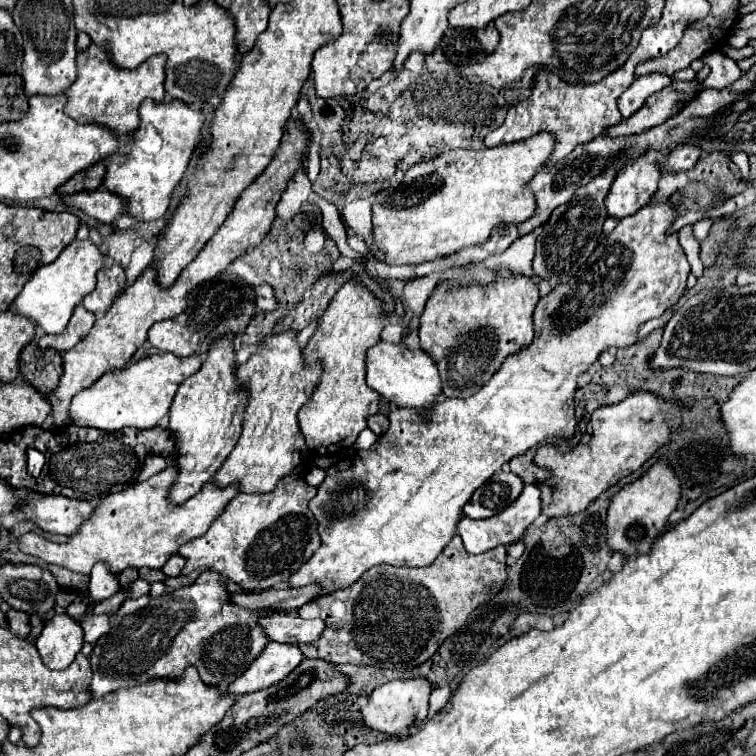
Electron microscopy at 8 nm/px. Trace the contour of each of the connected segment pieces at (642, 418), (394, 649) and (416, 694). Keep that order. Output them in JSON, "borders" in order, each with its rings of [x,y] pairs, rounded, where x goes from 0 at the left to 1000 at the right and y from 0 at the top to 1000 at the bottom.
{"borders":[[[[843,519],[811,537],[790,540],[782,548],[782,561],[784,577],[776,587],[766,587],[750,598],[739,598],[731,590],[716,590],[705,606],[710,616],[726,622],[721,648],[716,648],[718,680],[726,685],[771,677],[806,643],[843,624],[872,590],[888,579],[893,561],[898,561],[898,540],[885,529],[858,524],[858,519]]],[[[599,709],[581,738],[562,751],[517,751],[512,746],[485,754],[475,770],[454,783],[440,783],[427,794],[411,794],[396,804],[398,817],[425,817],[430,833],[417,849],[396,852],[403,870],[422,870],[438,878],[488,878],[515,886],[544,886],[567,873],[589,844],[599,841],[620,817],[620,812],[647,796],[671,765],[668,722],[649,725],[639,733],[620,733],[608,709]]],[[[560,897],[512,902],[512,905],[496,910],[485,921],[485,934],[478,937],[478,960],[483,966],[496,966],[496,968],[517,971],[517,974],[528,971],[528,968],[538,966],[541,960],[546,960],[546,955],[552,950],[557,950],[557,952],[565,950],[567,915],[570,915],[570,905],[565,905],[565,899],[560,899]]]]}

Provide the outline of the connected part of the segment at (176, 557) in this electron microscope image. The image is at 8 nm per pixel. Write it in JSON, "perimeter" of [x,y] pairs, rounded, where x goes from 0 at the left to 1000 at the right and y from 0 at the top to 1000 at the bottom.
{"perimeter":[[[230,733],[213,753],[220,762],[233,763],[239,759],[245,747],[245,739],[237,733]]]}

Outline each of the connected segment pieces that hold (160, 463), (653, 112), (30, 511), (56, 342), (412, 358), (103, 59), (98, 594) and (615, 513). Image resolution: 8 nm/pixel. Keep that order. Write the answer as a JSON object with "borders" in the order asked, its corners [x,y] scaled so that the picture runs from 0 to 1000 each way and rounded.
{"borders":[[[[194,601],[189,622],[184,624],[184,635],[194,635],[194,632],[200,632],[202,627],[208,627],[208,624],[213,624],[218,619],[221,619],[221,608],[216,603],[210,603],[210,601]]],[[[893,106],[888,114],[880,114],[877,119],[861,124],[856,130],[856,135],[851,138],[851,143],[845,143],[845,148],[840,148],[840,153],[821,159],[813,167],[800,169],[800,177],[816,183],[816,180],[835,180],[835,177],[848,177],[856,169],[866,169],[872,164],[877,164],[880,159],[885,159],[885,153],[890,153],[896,148],[896,138],[898,135],[911,135],[914,130],[919,130],[919,116],[925,111],[917,108],[898,108]]],[[[38,653],[30,661],[30,672],[20,677],[30,677],[36,688],[46,690],[60,704],[91,709],[91,704],[99,704],[99,698],[104,698],[104,693],[110,693],[110,688],[120,683],[123,669],[110,661],[94,661],[73,653]]],[[[104,402],[97,410],[97,418],[94,418],[89,434],[81,442],[75,442],[75,444],[62,444],[60,442],[52,450],[52,458],[54,460],[70,460],[75,466],[89,466],[89,463],[94,463],[102,452],[107,452],[118,442],[123,429],[126,429],[126,418],[118,410],[112,410],[112,405]]],[[[499,452],[485,463],[483,489],[485,511],[501,519],[504,526],[512,526],[533,540],[567,540],[583,521],[583,503],[575,479],[560,463],[544,466],[533,455]]],[[[120,58],[102,74],[102,106],[89,116],[86,151],[104,164],[131,164],[163,180],[184,167],[184,138],[192,130],[213,135],[218,127],[218,74],[202,74],[179,93],[160,93],[147,85],[144,71]]],[[[130,743],[122,751],[118,767],[118,788],[126,796],[134,796],[144,788],[149,788],[157,778],[155,762],[147,759],[144,751],[136,743]]],[[[880,606],[869,608],[845,635],[827,640],[808,661],[803,677],[803,712],[813,730],[824,730],[827,738],[856,733],[869,709],[880,704],[885,680],[896,672],[901,656],[901,635]]]]}

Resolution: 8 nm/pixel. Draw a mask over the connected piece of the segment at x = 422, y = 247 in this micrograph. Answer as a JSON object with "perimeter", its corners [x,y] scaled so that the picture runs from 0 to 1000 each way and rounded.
{"perimeter":[[[716,175],[681,190],[631,201],[597,198],[544,220],[530,246],[496,257],[491,331],[509,336],[509,349],[557,349],[623,323],[639,323],[660,296],[700,291],[708,259],[697,254],[697,243],[721,217],[731,188],[729,177]]]}

